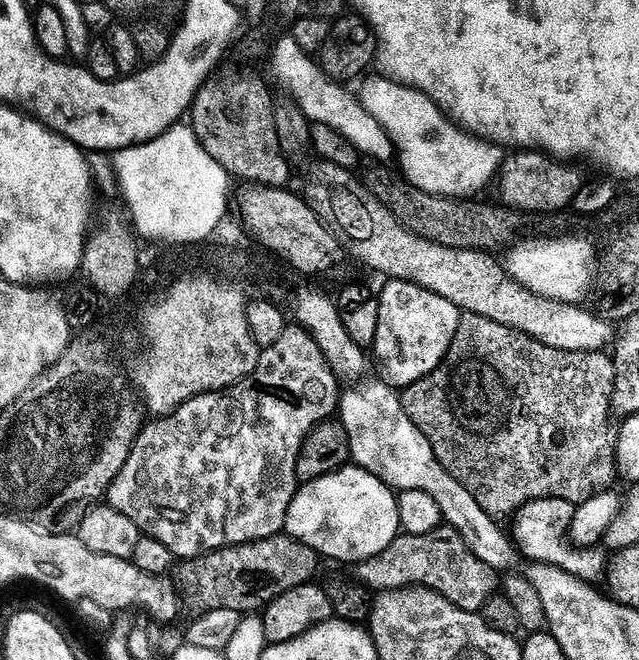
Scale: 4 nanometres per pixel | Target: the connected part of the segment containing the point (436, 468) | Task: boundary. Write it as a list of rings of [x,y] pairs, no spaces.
[[[383,382],[375,383],[361,383],[351,389],[353,392],[343,393],[339,397],[338,423],[348,435],[351,463],[374,474],[374,478],[397,493],[424,491],[438,504],[443,523],[456,529],[456,533],[464,539],[466,546],[478,559],[486,562],[486,566],[493,568],[497,574],[510,571],[522,560],[513,537],[508,532],[504,533],[496,525],[499,523],[488,516],[474,497],[437,462],[428,439],[404,413],[404,405],[397,389]]]

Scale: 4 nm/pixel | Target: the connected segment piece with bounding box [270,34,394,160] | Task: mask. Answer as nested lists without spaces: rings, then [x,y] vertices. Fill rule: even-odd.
[[[297,37],[279,38],[273,45],[270,59],[275,76],[285,84],[287,91],[297,102],[306,119],[312,124],[326,125],[336,131],[343,141],[349,142],[355,151],[384,160],[393,155],[393,147],[387,135],[382,130],[375,117],[367,112],[364,104],[344,90],[341,83],[333,82],[324,72],[321,65],[316,63],[304,52]]]

